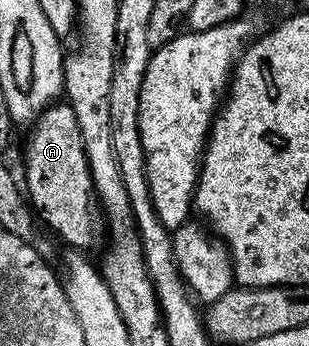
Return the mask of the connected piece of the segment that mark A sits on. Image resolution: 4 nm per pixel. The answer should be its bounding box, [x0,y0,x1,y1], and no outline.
[21,100,97,252]

